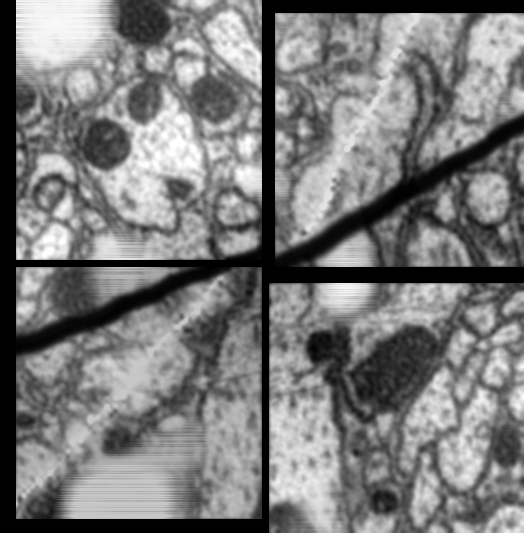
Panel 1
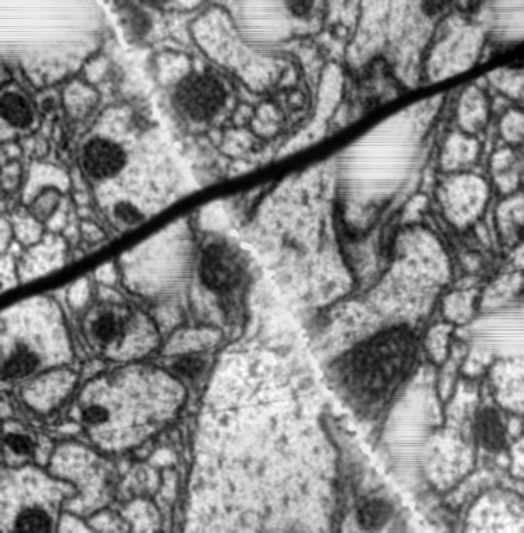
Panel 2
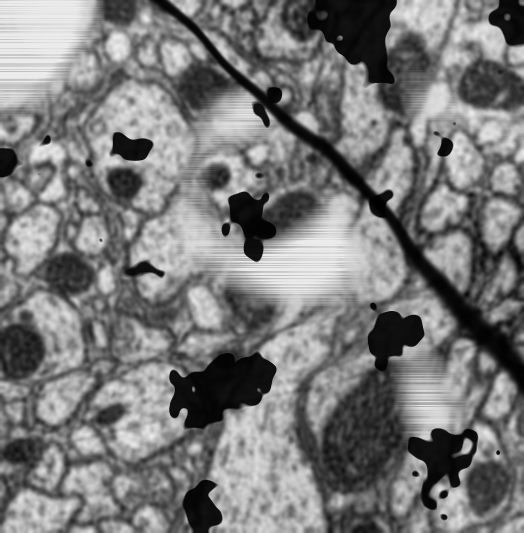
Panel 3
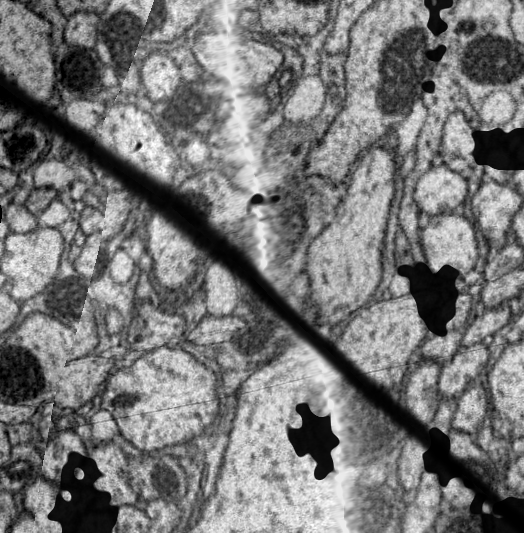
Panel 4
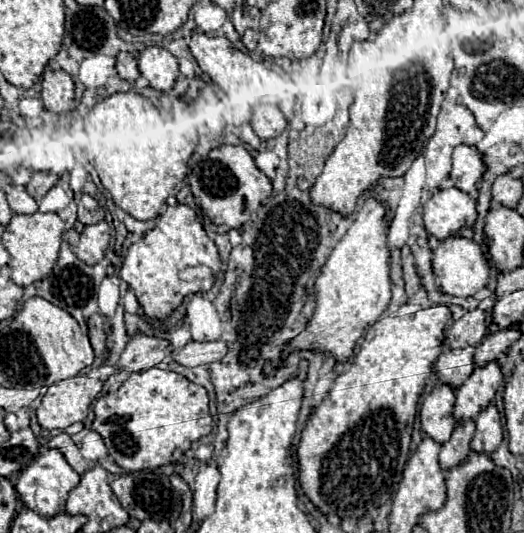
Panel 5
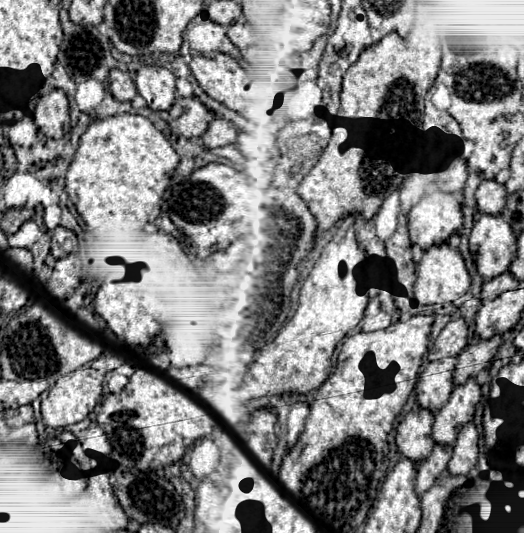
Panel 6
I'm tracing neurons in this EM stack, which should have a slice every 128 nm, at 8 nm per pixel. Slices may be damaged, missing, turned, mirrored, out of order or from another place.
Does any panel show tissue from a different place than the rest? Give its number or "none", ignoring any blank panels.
none

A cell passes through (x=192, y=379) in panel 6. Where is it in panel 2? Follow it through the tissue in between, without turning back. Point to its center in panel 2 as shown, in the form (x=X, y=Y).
(x=187, y=339)

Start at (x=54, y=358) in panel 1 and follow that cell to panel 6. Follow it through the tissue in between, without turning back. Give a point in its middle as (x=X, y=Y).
(x=73, y=397)

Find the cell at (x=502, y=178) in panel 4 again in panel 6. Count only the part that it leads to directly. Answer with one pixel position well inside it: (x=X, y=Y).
(x=491, y=196)

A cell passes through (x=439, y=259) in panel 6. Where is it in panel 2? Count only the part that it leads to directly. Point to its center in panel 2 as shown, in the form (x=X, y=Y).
(x=464, y=199)

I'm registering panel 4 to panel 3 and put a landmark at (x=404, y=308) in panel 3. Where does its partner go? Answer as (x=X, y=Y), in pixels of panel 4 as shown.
(x=375, y=314)

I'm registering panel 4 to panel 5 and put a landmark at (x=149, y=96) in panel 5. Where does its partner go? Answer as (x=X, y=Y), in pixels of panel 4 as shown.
(x=148, y=108)

